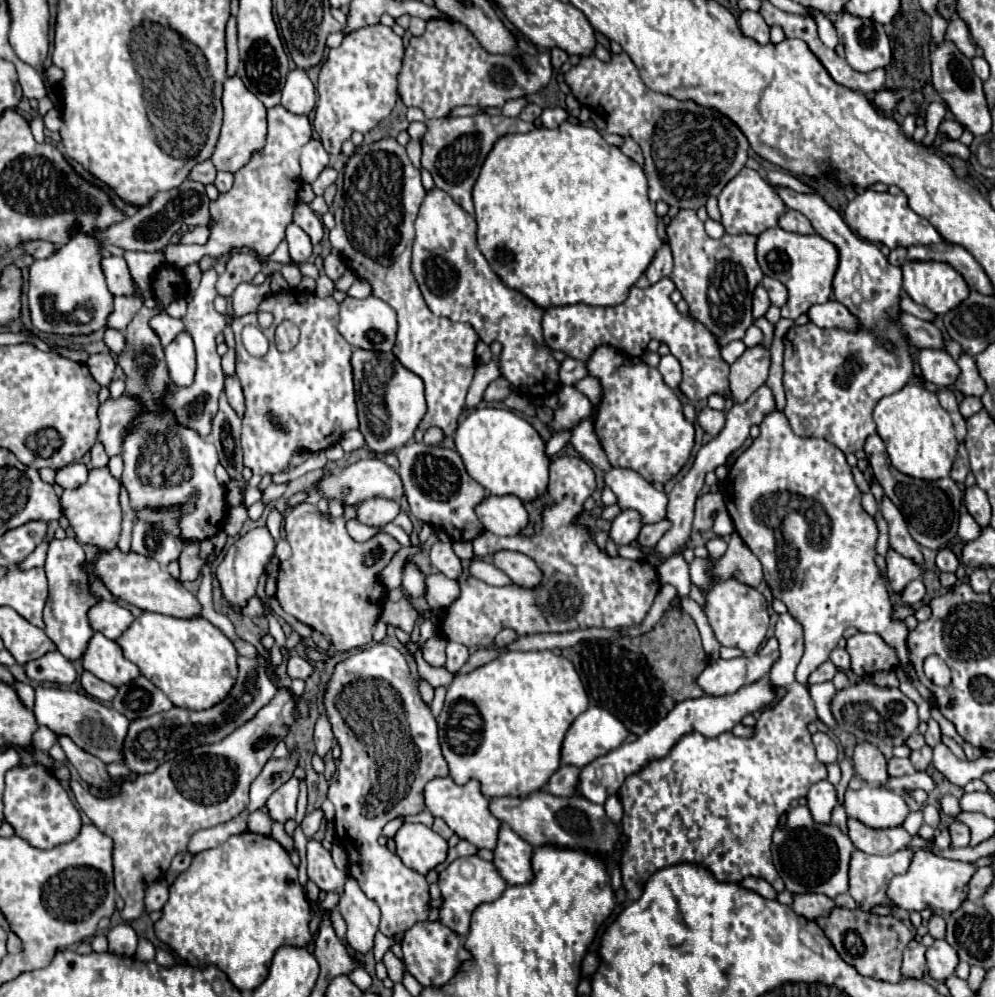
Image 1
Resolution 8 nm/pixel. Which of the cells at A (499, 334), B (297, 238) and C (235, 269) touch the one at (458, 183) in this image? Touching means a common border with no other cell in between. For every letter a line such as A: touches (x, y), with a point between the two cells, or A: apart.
A: touches (454, 201)
B: apart
C: apart

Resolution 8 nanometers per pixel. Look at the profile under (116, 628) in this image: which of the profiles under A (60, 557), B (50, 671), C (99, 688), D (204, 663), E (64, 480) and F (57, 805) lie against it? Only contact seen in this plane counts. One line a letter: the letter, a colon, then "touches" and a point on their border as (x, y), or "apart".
A: touches (88, 616)
B: apart
C: apart
D: touches (126, 629)
E: apart
F: apart

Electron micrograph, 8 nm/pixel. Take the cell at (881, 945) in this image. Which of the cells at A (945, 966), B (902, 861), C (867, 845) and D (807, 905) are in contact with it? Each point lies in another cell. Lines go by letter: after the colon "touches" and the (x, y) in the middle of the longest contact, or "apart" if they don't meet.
A: apart
B: touches (864, 910)
C: apart
D: touches (825, 915)

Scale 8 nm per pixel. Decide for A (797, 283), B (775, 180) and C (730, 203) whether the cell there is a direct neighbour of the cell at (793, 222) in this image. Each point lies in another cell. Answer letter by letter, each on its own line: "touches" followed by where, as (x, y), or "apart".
A: touches (795, 231)
B: apart
C: touches (779, 217)

